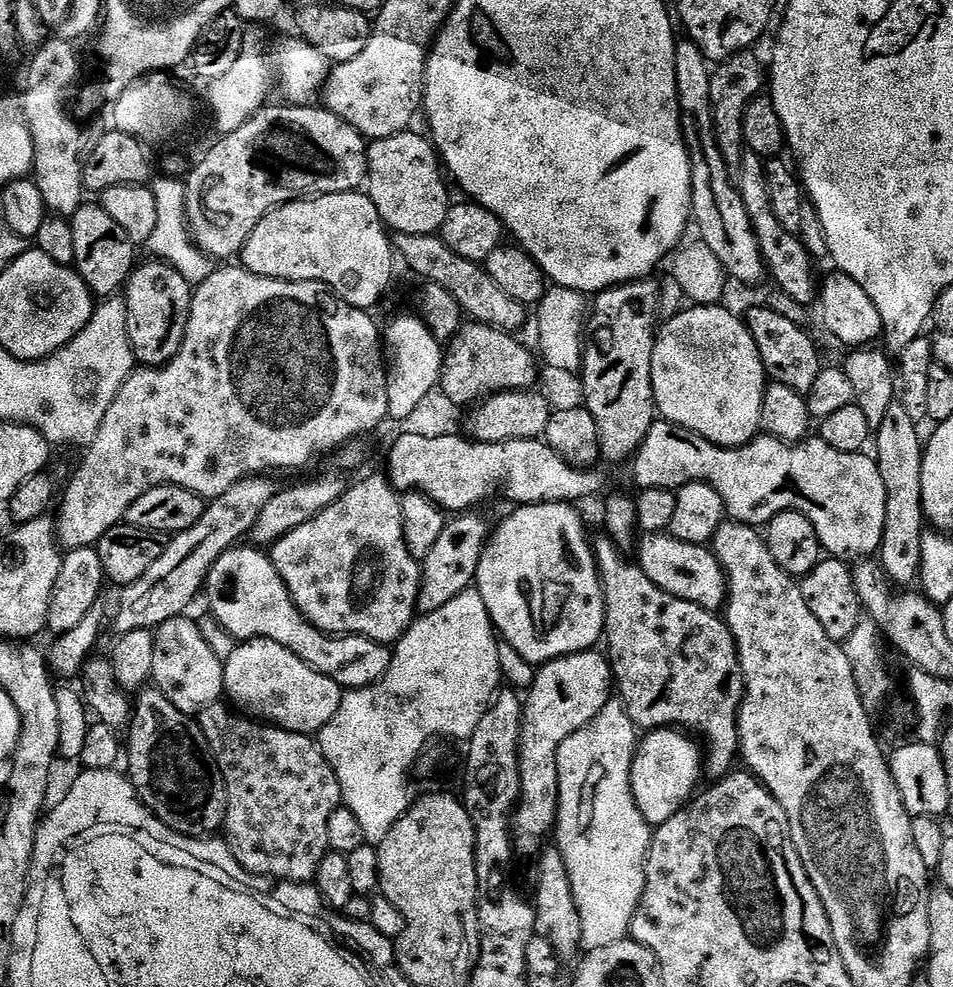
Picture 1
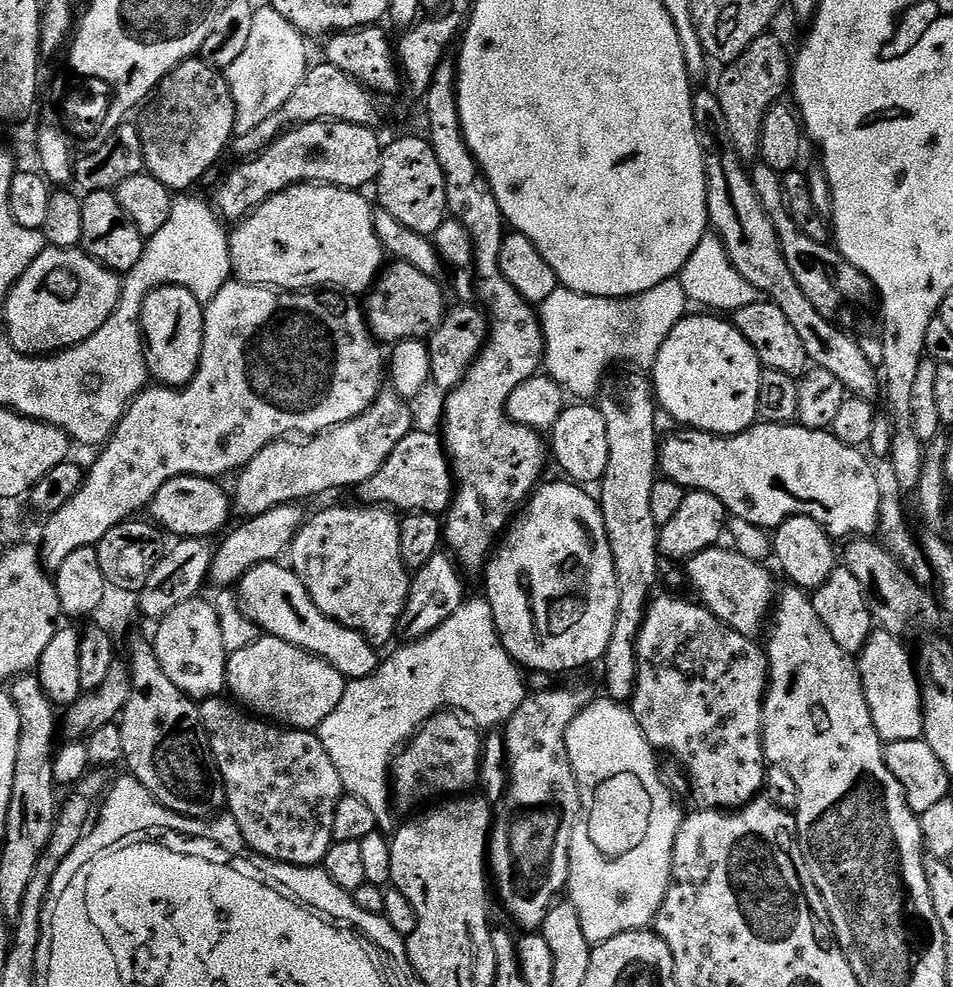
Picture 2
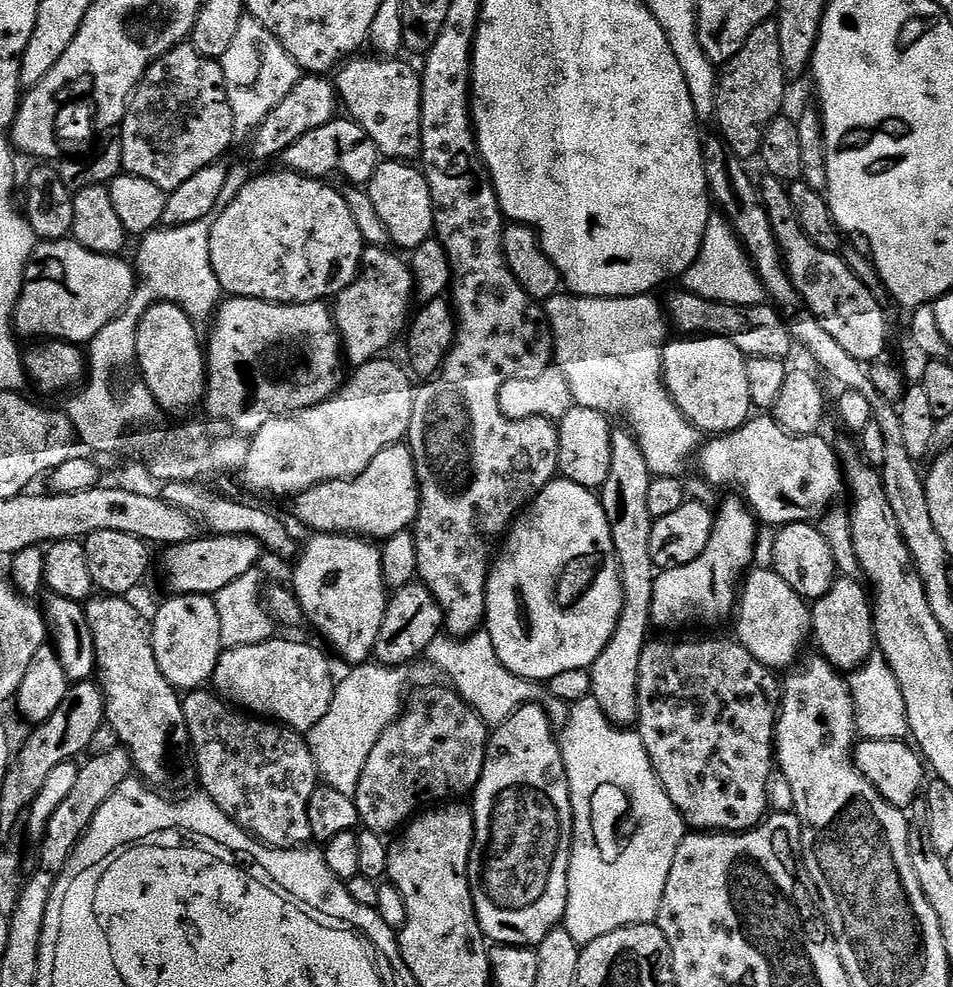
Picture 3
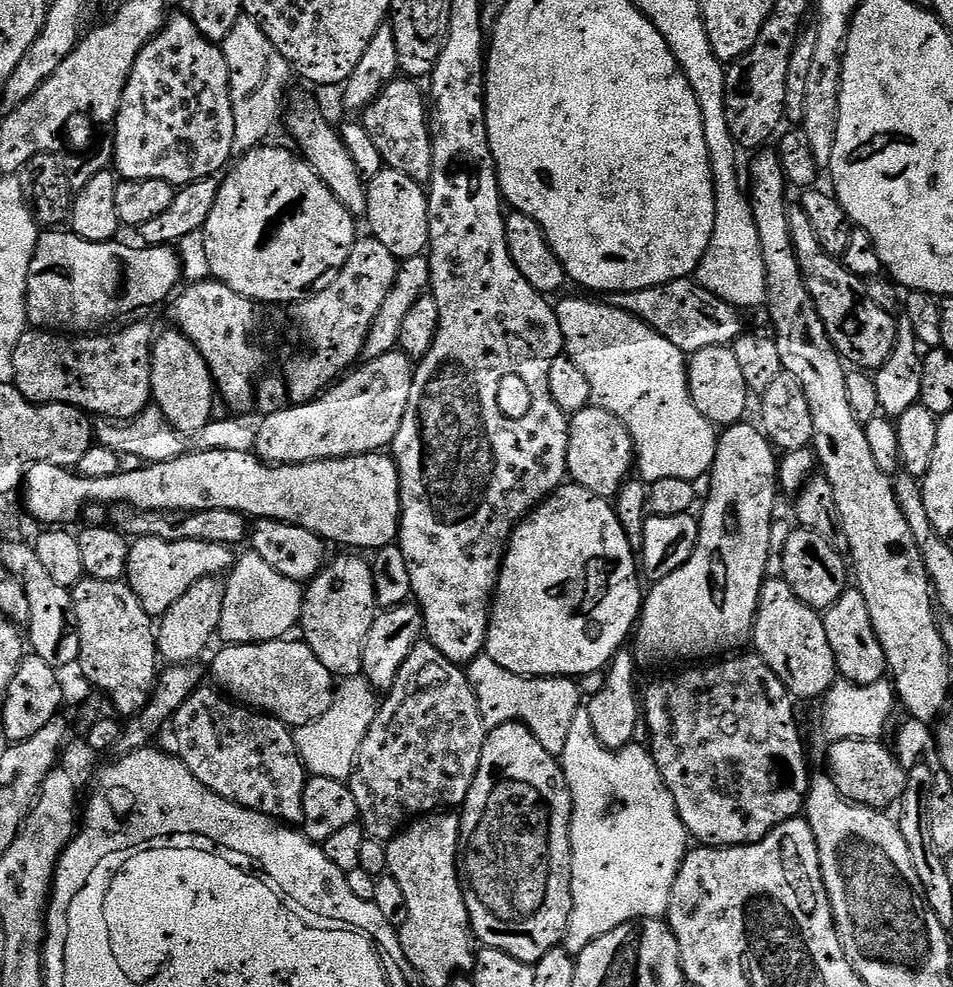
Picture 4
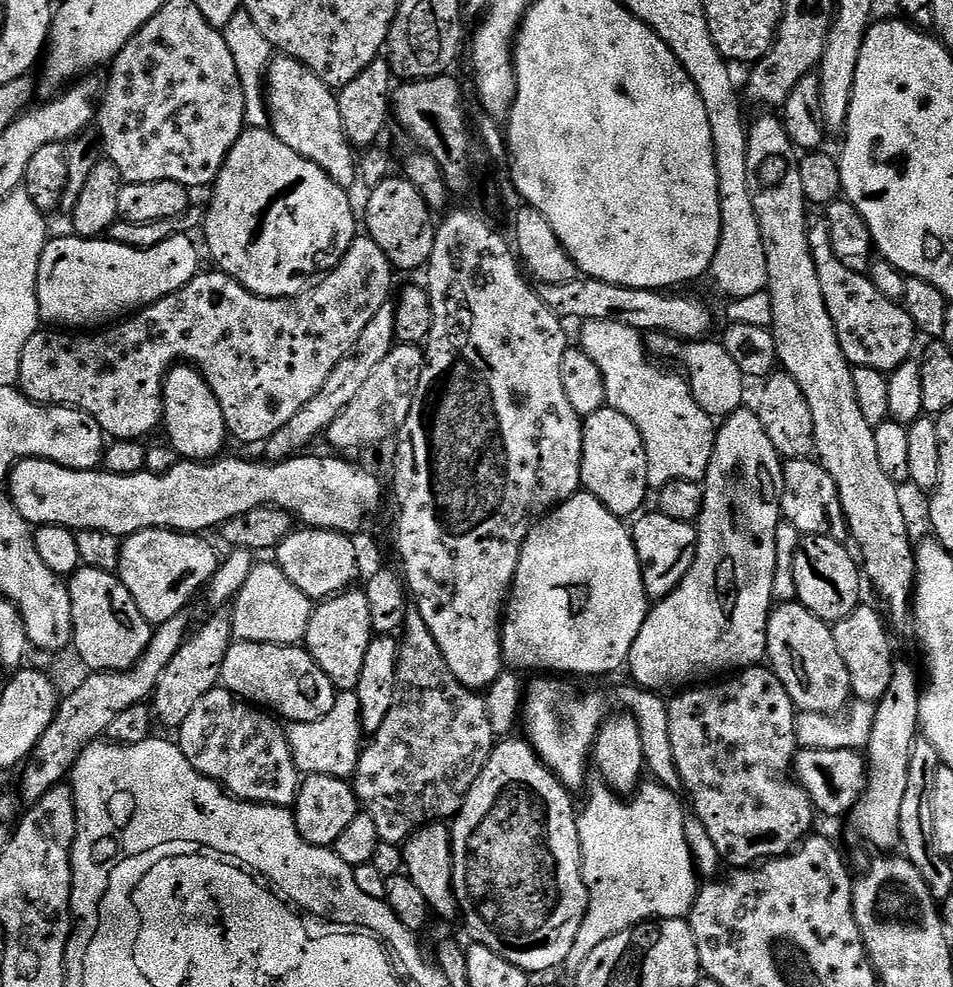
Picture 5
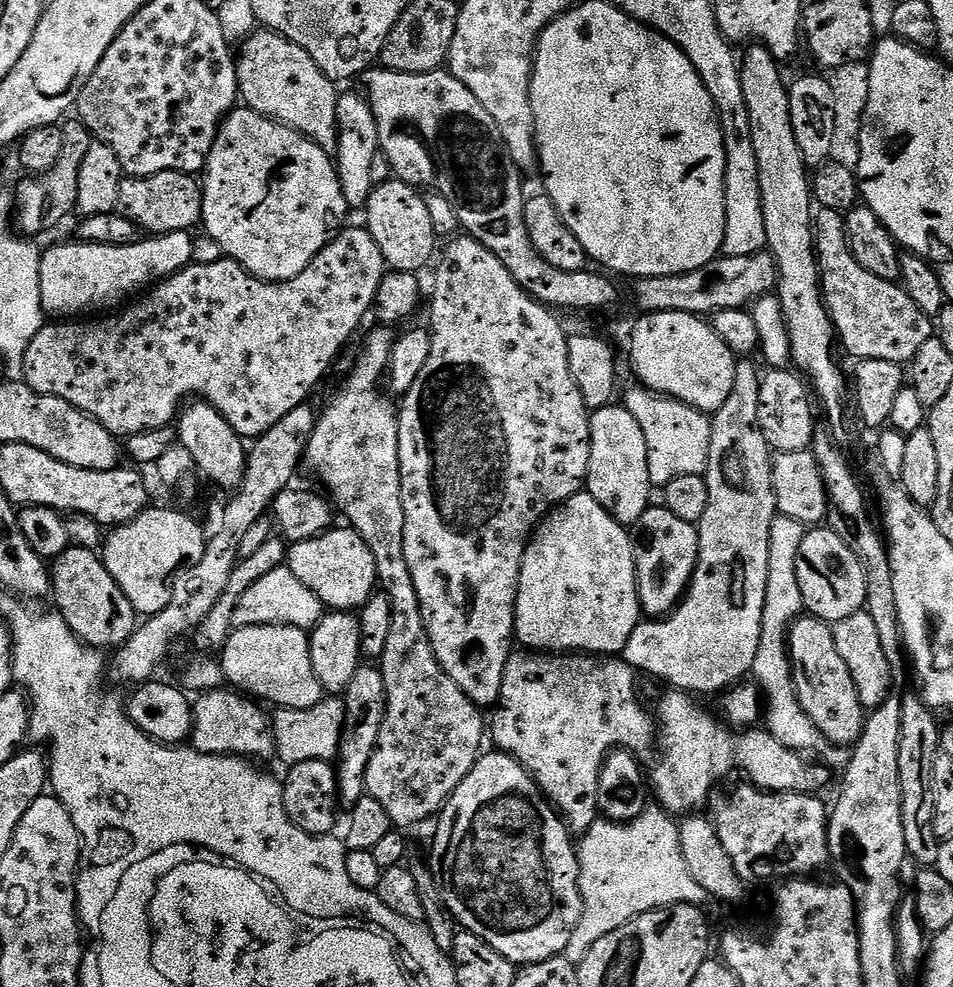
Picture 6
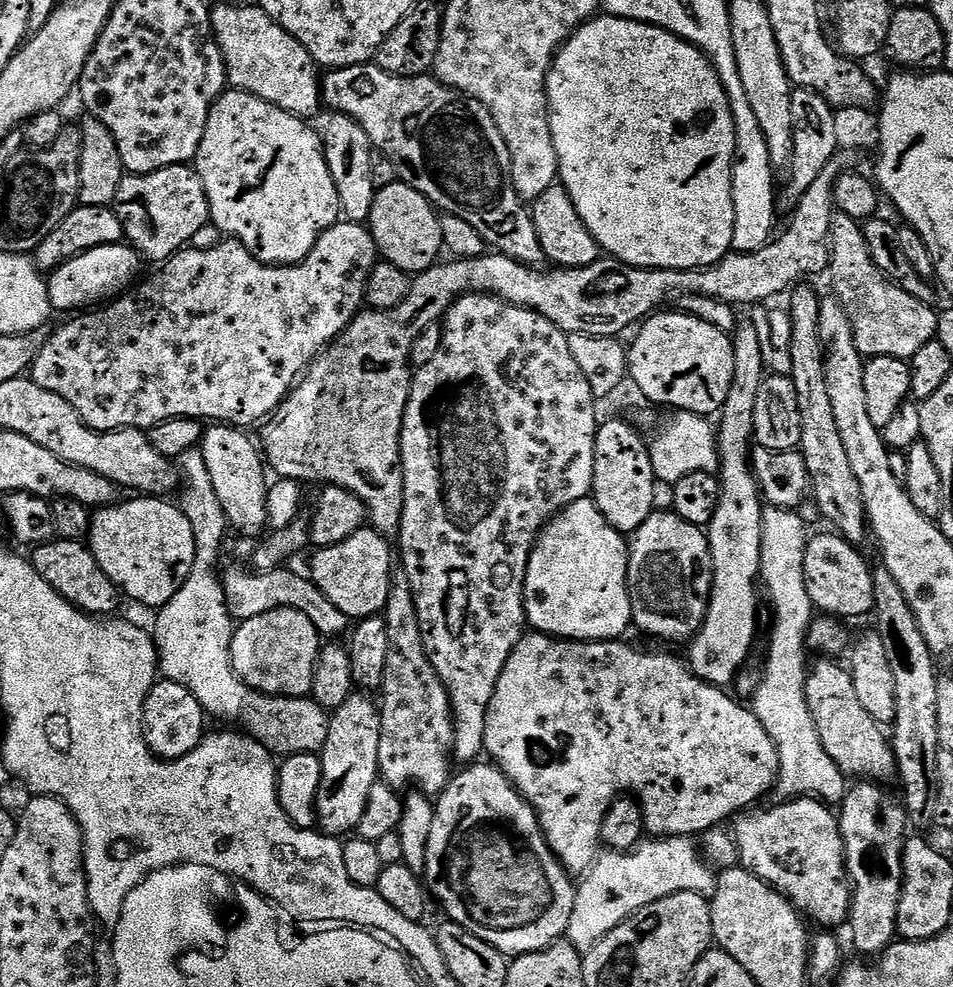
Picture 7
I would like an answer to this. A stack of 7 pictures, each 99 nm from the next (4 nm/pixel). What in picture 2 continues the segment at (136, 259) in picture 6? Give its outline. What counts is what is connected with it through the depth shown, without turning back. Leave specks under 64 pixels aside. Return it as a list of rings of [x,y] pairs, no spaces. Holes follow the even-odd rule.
[[[45,247],[44,252],[32,260],[30,267],[20,273],[16,285],[8,291],[7,300],[3,301],[3,331],[7,335],[9,345],[15,352],[37,358],[73,348],[93,336],[104,325],[106,318],[114,314],[120,301],[121,287],[122,280],[117,273],[101,267],[89,256],[84,255],[83,251]]]

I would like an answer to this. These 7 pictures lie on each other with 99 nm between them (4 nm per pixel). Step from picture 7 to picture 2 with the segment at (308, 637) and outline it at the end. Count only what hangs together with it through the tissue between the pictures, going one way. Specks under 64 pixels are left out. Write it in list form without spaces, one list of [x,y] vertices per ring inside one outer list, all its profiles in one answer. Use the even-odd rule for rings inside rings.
[[[264,634],[253,641],[252,644],[231,653],[228,657],[228,674],[226,677],[226,688],[230,693],[231,699],[235,701],[241,709],[247,710],[249,713],[255,714],[257,717],[263,718],[268,722],[275,722],[277,725],[286,728],[295,728],[297,730],[316,730],[322,722],[326,722],[326,718],[330,718],[330,714],[334,714],[334,710],[338,706],[338,702],[342,702],[342,694],[344,693],[344,685],[346,681],[342,674],[338,674],[338,670],[334,670],[334,666],[330,666],[319,656],[312,656],[309,652],[303,652],[298,646],[294,646],[290,642],[282,642],[282,638],[274,638],[273,636]]]

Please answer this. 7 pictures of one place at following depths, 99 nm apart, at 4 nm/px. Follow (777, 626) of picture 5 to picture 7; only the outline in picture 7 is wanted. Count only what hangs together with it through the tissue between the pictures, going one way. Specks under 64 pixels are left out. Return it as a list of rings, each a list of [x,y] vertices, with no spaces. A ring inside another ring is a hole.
[[[824,658],[819,662],[821,664],[811,665],[806,682],[806,698],[826,754],[834,758],[845,777],[860,776],[856,778],[868,782],[888,782],[884,780],[891,776],[893,779],[898,772],[896,754],[885,729],[874,718],[870,718],[870,714],[866,714],[854,690],[851,671],[832,658]]]

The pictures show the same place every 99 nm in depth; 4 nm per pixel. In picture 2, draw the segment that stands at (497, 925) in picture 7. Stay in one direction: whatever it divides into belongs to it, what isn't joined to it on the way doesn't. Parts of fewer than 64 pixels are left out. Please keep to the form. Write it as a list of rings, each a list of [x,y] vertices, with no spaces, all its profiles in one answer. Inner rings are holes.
[[[584,688],[536,692],[533,696],[531,693],[502,732],[507,783],[496,812],[494,808],[486,864],[495,895],[497,892],[505,910],[528,928],[524,930],[536,930],[543,925],[548,909],[557,903],[556,895],[565,891],[568,882],[568,845],[562,842],[566,832],[564,815],[571,804],[573,807],[577,790],[564,750],[564,735],[570,722],[589,702],[590,695]]]

